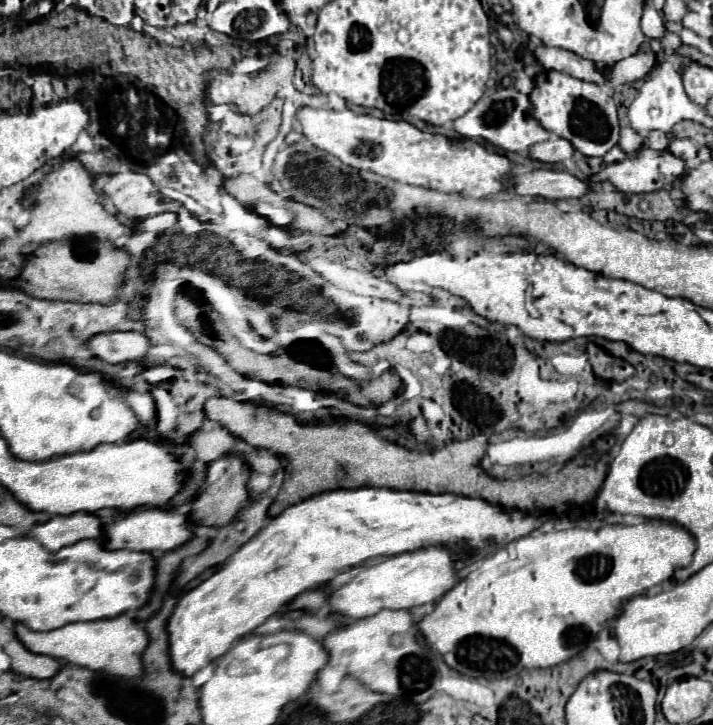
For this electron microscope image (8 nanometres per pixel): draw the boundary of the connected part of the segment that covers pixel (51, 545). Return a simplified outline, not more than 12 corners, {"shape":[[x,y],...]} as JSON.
{"shape":[[86,512],[54,516],[32,528],[48,552],[100,538],[102,522]]}

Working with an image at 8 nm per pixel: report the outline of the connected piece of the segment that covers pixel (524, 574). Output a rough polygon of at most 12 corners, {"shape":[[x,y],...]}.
{"shape":[[534,530],[476,562],[416,628],[452,670],[576,656],[694,538]]}

